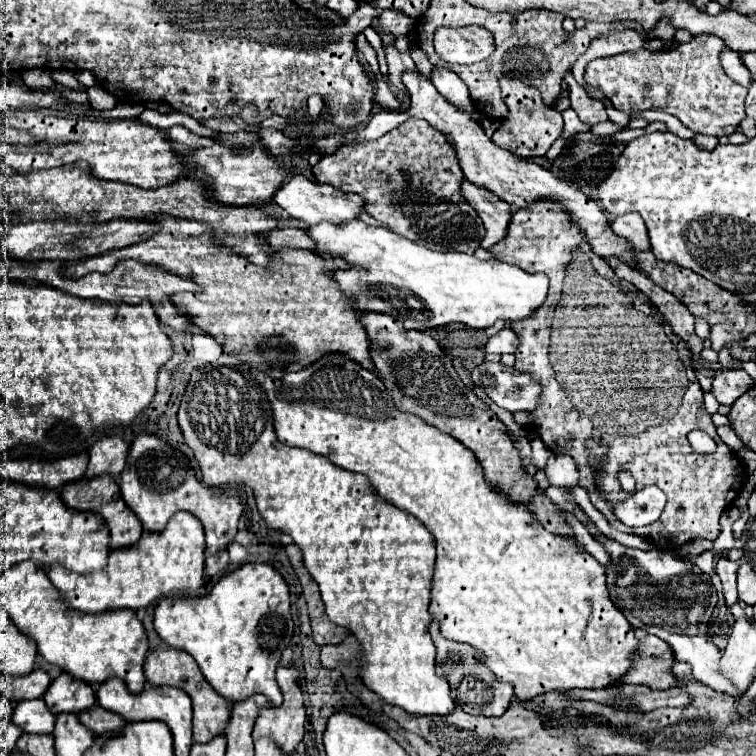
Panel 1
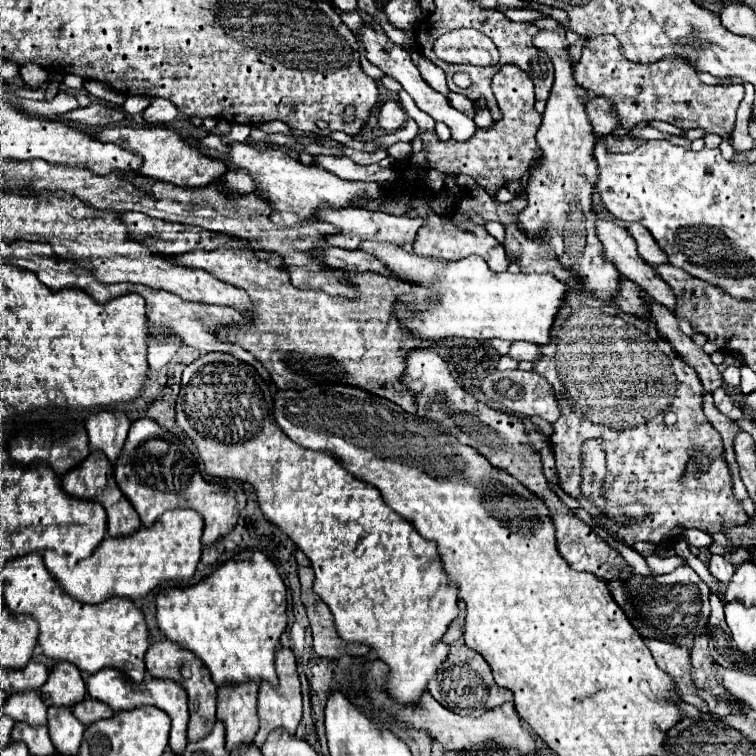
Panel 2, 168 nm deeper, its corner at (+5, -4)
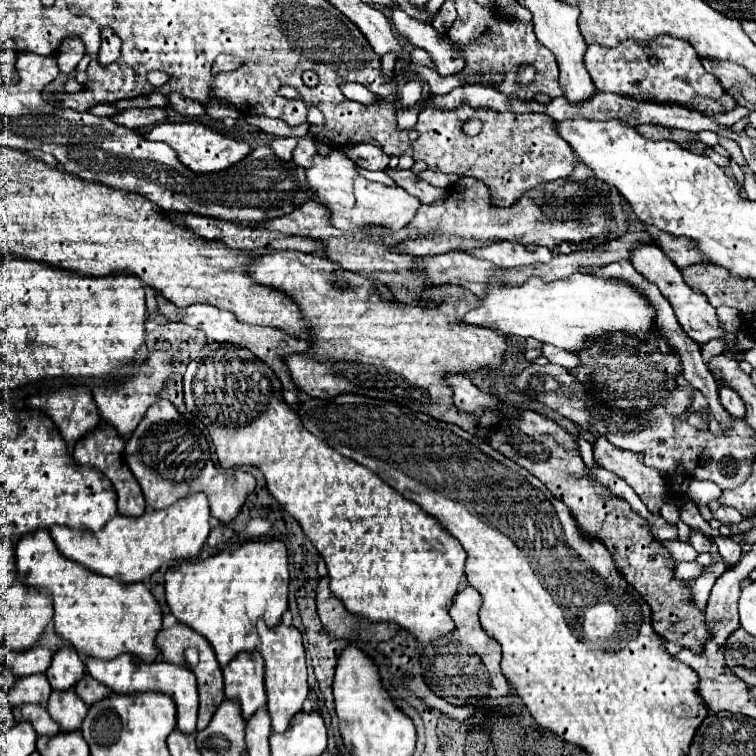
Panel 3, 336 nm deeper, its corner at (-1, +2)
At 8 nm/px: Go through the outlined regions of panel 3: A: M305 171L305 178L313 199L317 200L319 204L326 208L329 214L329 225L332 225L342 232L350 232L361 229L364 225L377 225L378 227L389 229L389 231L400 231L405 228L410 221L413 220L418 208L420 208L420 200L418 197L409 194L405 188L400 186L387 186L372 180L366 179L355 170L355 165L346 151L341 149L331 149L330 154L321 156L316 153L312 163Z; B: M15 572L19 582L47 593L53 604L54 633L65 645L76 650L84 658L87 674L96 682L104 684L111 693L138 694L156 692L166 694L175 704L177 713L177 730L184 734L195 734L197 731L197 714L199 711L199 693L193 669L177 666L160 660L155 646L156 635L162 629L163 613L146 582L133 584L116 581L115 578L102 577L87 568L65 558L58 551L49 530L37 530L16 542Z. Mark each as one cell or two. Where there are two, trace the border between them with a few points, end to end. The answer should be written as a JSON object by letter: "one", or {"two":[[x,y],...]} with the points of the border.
{"A":"one","B":{"two":[[84,659],[94,656],[111,659],[126,652],[147,663],[159,660]]}}

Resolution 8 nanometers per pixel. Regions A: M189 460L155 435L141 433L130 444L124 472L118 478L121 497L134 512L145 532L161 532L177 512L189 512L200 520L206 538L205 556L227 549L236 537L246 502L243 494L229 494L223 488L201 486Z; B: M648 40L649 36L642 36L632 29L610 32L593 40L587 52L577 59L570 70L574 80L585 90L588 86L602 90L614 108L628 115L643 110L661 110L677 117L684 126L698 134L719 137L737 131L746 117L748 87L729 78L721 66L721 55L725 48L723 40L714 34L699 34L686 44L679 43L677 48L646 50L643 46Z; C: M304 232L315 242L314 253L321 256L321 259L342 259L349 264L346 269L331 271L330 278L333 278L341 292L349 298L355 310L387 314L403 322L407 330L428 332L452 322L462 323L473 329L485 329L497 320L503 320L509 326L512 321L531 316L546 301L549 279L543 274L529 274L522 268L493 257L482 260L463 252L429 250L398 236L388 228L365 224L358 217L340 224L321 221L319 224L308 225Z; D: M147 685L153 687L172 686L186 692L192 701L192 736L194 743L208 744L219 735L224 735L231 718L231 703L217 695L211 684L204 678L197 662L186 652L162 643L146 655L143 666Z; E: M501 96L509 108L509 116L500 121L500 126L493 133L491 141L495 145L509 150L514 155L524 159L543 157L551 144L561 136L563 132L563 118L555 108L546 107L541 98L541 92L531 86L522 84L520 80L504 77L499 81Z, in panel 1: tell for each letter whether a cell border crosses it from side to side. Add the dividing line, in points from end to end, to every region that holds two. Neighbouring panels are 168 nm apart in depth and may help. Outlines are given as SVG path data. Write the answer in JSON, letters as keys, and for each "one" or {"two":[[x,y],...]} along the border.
{"A":"one","B":{"two":[[642,47],[616,53],[610,57],[592,59],[583,71],[583,79],[588,85]]},"C":"one","D":"one","E":"one"}

